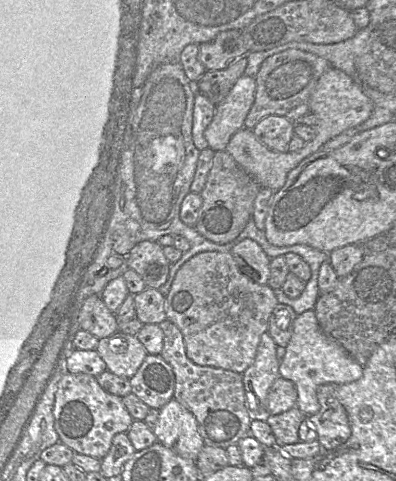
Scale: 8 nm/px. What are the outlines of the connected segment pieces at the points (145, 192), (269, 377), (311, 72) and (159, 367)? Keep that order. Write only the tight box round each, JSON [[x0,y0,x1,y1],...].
[[75,62,329,314],[242,332,280,420],[244,49,331,129],[130,354,175,409]]

